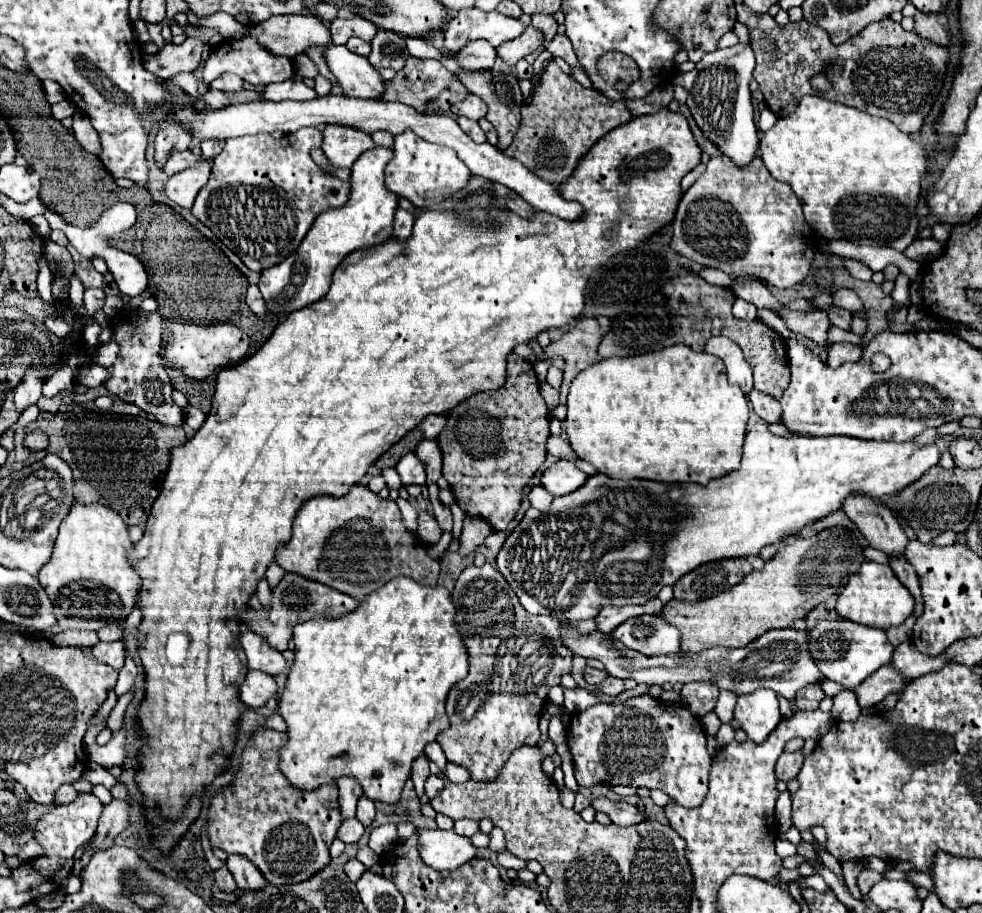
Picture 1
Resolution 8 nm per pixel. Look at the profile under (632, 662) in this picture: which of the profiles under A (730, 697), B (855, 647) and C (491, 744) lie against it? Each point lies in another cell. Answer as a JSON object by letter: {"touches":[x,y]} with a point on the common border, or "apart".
{"A":{"touches":[731,690]},"B":{"touches":[811,654]},"C":{"touches":[564,641]}}

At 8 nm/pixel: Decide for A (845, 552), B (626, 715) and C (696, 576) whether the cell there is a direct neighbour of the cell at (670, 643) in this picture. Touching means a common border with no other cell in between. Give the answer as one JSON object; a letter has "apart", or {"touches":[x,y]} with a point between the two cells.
{"A":{"touches":[675,628]},"B":"apart","C":"apart"}

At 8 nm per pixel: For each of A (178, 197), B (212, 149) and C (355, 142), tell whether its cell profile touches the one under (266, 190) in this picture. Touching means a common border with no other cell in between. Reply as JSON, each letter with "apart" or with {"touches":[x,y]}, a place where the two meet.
{"A":{"touches":[204,184]},"B":{"touches":[220,152]},"C":{"touches":[321,140]}}

